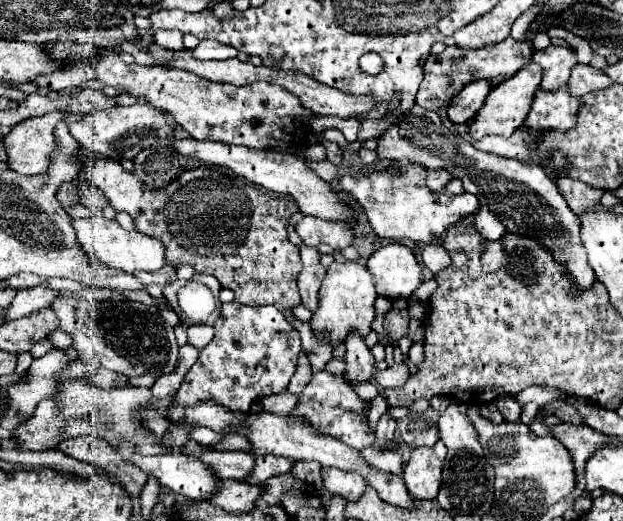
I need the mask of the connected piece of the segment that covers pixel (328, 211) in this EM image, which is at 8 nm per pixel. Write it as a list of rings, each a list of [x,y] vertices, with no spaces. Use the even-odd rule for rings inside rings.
[[[176,139],[172,145],[174,153],[180,157],[192,159],[192,161],[202,161],[210,165],[222,165],[234,171],[240,177],[246,177],[248,181],[262,185],[274,193],[288,195],[296,201],[298,209],[304,215],[314,215],[320,219],[332,219],[332,221],[350,221],[350,209],[340,203],[340,199],[334,195],[330,185],[322,181],[312,169],[304,165],[302,159],[298,159],[292,153],[280,153],[272,149],[250,149],[250,147],[236,147],[236,145],[226,145],[226,143],[214,143],[214,141],[194,141],[190,139]]]

